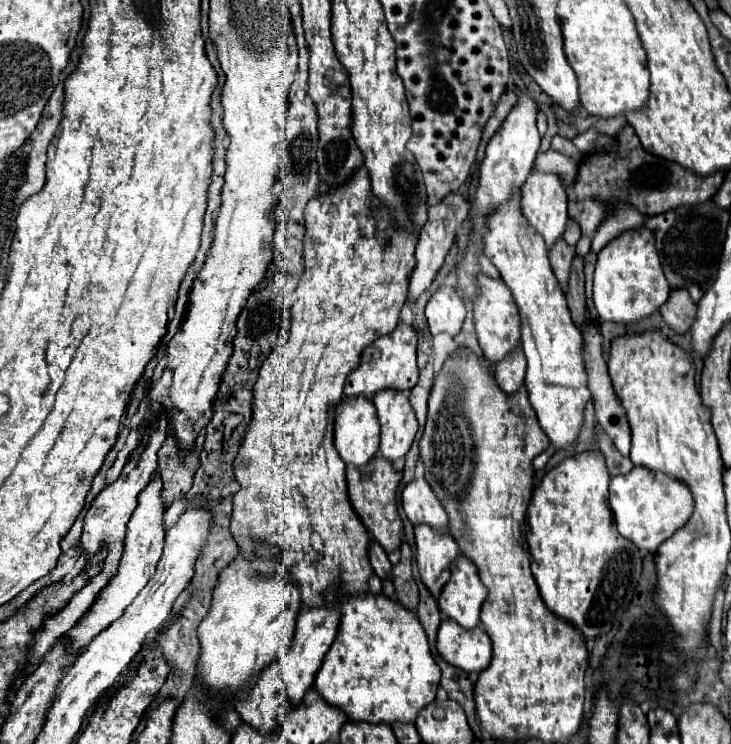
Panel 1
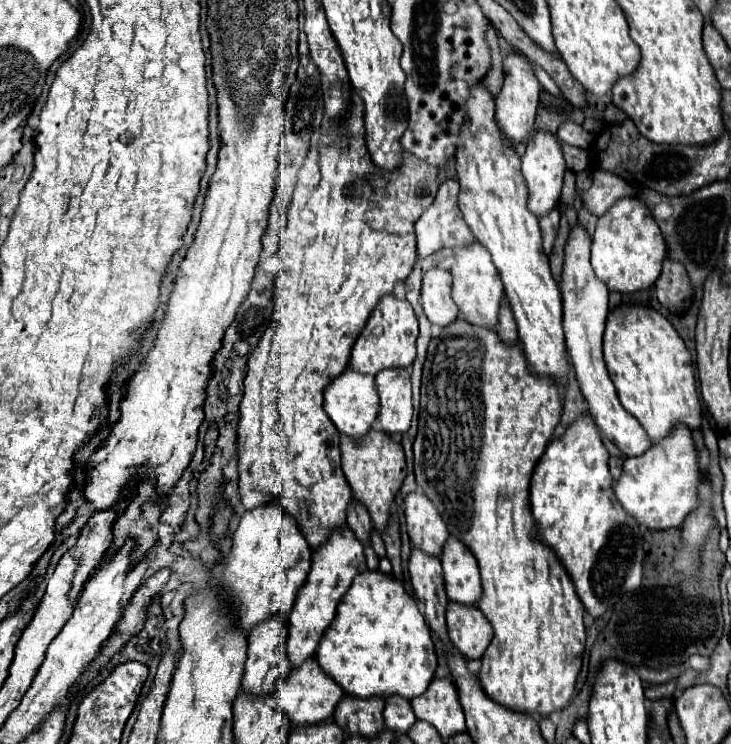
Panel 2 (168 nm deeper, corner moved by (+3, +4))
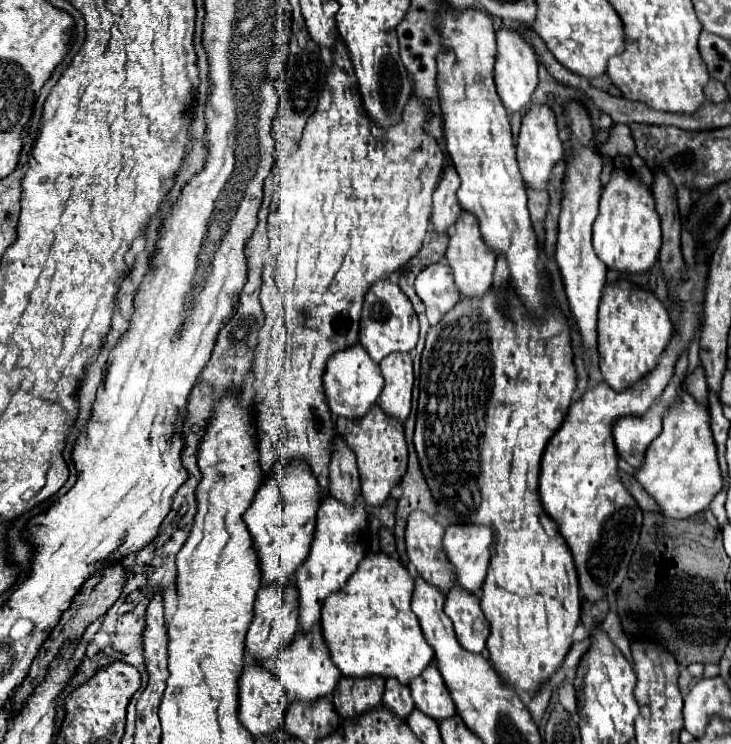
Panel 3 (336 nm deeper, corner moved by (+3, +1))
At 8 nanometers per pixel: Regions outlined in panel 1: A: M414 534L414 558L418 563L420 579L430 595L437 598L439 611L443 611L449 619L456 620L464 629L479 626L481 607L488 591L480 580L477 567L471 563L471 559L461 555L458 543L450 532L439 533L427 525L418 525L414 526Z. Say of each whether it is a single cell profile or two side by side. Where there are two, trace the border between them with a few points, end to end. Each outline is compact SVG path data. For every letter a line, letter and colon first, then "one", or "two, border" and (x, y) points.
A: two, border (460, 554), (451, 562), (449, 566), (450, 576), (436, 597)

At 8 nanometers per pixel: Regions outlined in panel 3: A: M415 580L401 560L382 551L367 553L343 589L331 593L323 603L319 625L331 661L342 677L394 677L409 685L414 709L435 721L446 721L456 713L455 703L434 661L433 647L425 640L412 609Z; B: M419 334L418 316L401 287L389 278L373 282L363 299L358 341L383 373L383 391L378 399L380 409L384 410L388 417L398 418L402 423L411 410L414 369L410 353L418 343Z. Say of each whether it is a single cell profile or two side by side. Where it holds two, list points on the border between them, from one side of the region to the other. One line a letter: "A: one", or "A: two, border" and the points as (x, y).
A: two, border (432, 662), (419, 673), (409, 685)
B: two, border (409, 353), (388, 353), (377, 364)

